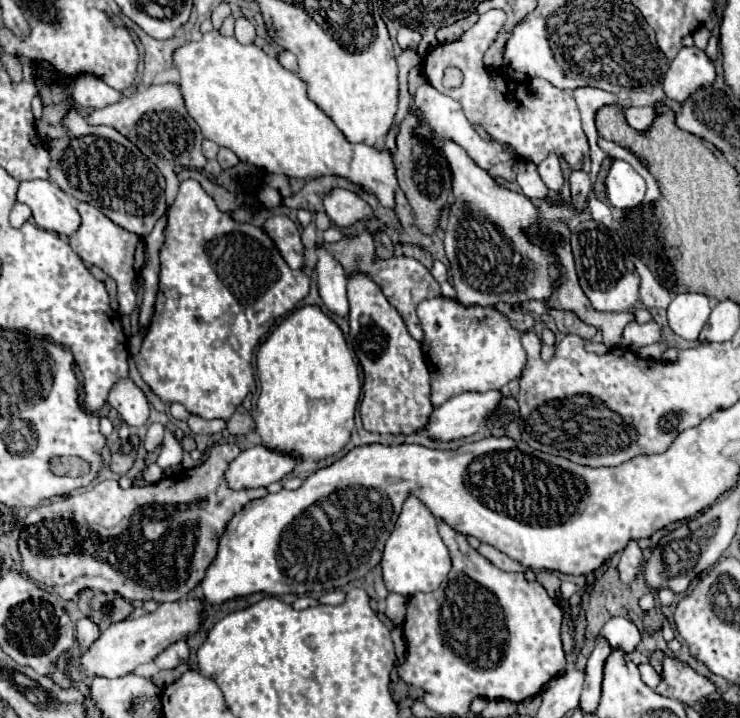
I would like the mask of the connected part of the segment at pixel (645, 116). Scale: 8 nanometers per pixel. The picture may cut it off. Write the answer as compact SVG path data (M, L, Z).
M629 106L623 110L627 124L637 132L647 132L653 124L657 110L653 106Z

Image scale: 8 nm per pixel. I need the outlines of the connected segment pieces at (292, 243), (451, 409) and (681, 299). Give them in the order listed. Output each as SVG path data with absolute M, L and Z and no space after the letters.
M273 214L265 220L263 224L265 234L275 242L277 250L281 252L283 260L291 268L301 268L303 266L303 244L297 226L283 214Z
M499 390L463 392L453 396L441 408L433 410L425 432L441 442L473 436L479 432L481 424L485 424L489 414L501 404L501 400L503 394Z
M677 294L667 308L669 328L685 338L697 340L711 312L711 300L703 294Z

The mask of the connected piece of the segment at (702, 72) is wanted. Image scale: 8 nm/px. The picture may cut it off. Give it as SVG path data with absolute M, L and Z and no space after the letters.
M681 48L679 54L671 60L669 70L663 78L663 92L667 98L681 102L689 92L705 84L713 84L715 80L715 66L707 58L707 54L699 48Z

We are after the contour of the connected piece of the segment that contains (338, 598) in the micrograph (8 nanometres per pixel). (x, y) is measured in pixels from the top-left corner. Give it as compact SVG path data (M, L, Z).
M333 590L331 592L324 593L319 602L326 605L339 605L345 600L345 594L339 590Z

